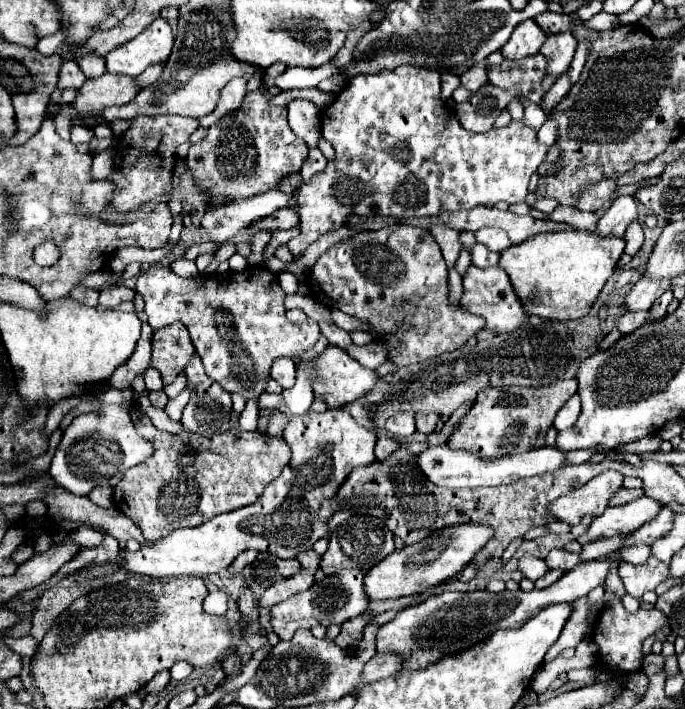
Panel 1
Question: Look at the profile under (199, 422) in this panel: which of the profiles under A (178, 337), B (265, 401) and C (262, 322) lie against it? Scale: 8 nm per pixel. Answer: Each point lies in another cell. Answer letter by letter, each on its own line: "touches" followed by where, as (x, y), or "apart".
A: touches (188, 362)
B: apart
C: touches (209, 377)

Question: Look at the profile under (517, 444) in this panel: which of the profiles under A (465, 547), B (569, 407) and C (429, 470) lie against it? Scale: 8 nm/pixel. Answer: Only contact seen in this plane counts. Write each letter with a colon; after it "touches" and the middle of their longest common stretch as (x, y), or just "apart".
A: apart
B: touches (561, 408)
C: touches (490, 459)

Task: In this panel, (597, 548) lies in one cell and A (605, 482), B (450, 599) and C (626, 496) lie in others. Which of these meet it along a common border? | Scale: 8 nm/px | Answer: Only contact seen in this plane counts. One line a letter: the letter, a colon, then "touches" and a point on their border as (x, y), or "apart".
A: apart
B: touches (589, 560)
C: apart

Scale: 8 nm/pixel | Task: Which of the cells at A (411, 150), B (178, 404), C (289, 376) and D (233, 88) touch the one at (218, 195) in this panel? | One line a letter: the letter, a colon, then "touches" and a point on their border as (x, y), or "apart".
A: touches (243, 200)
B: apart
C: apart
D: touches (229, 112)

